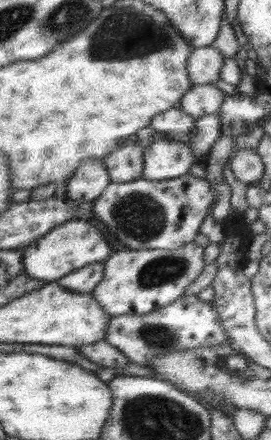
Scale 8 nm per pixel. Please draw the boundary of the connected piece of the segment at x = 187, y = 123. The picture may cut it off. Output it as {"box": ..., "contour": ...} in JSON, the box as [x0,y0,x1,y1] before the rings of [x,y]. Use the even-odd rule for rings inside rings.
{"box":[149,107,197,141],"contour":[[[173,107],[157,114],[149,127],[154,128],[155,132],[171,134],[175,140],[187,141],[193,136],[195,122],[197,122],[195,117],[187,114],[183,109]]]}

